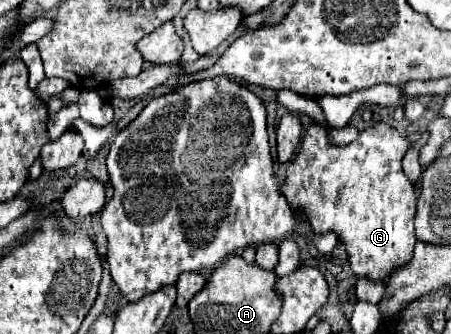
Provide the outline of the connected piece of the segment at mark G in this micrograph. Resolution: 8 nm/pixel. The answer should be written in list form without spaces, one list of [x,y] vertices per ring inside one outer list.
[[[377,122],[373,127],[359,133],[353,143],[345,147],[337,147],[329,141],[325,127],[319,123],[311,123],[301,139],[301,147],[295,159],[287,167],[287,177],[281,185],[281,195],[289,201],[289,205],[301,213],[305,213],[315,233],[335,233],[339,241],[343,241],[349,263],[355,267],[357,277],[367,277],[371,281],[383,281],[395,269],[407,265],[413,259],[415,237],[415,211],[417,211],[417,195],[415,185],[405,177],[401,169],[401,159],[409,151],[411,143],[391,126]]]

